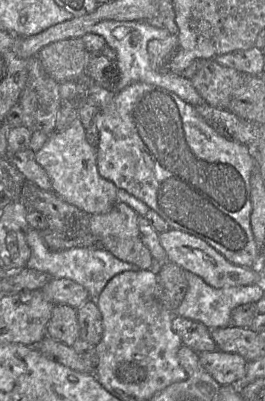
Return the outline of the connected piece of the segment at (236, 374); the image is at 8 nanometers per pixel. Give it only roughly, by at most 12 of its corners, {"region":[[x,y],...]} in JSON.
{"region":[[216,349],[199,354],[222,385],[240,385],[248,361]]}

